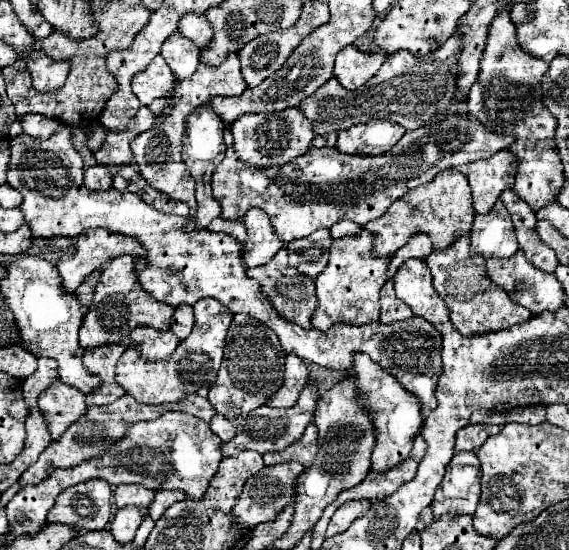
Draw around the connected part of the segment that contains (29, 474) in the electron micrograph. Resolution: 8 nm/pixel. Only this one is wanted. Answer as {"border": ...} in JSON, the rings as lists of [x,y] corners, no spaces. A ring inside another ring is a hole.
{"border":[[[190,394],[188,398],[176,402],[176,404],[158,404],[158,406],[146,406],[146,404],[138,404],[134,398],[130,396],[122,396],[118,398],[114,404],[108,406],[92,406],[76,424],[72,424],[60,440],[52,442],[38,458],[38,462],[34,462],[20,478],[20,486],[18,490],[26,488],[28,484],[38,484],[42,480],[46,480],[50,476],[50,470],[56,468],[70,468],[70,466],[78,466],[82,462],[86,462],[86,458],[94,458],[98,454],[102,454],[102,450],[106,450],[106,446],[110,446],[110,442],[118,442],[118,438],[122,438],[122,434],[126,434],[126,426],[132,426],[136,422],[142,420],[154,420],[158,416],[162,416],[166,410],[184,410],[186,414],[192,414],[196,418],[202,418],[204,422],[210,424],[212,416],[216,414],[216,410],[210,406],[208,398],[200,398],[198,394]]]}

